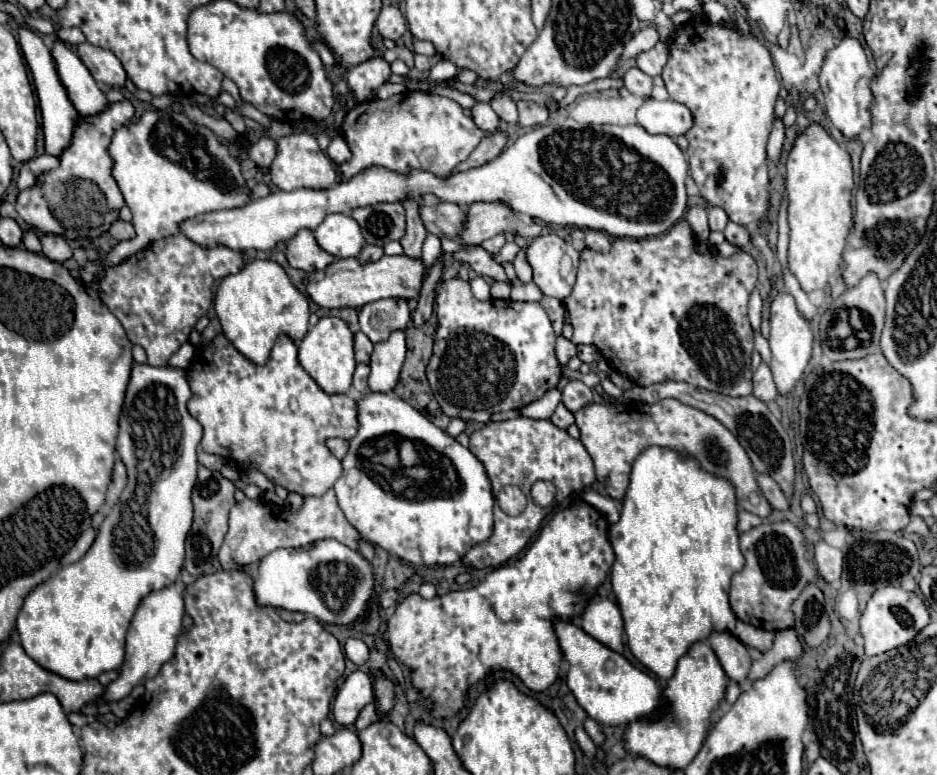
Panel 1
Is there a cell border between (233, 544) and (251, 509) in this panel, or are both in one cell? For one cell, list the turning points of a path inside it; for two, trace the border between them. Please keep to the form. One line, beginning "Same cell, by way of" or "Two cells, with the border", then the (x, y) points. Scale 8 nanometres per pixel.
Same cell, by way of (232, 543)

